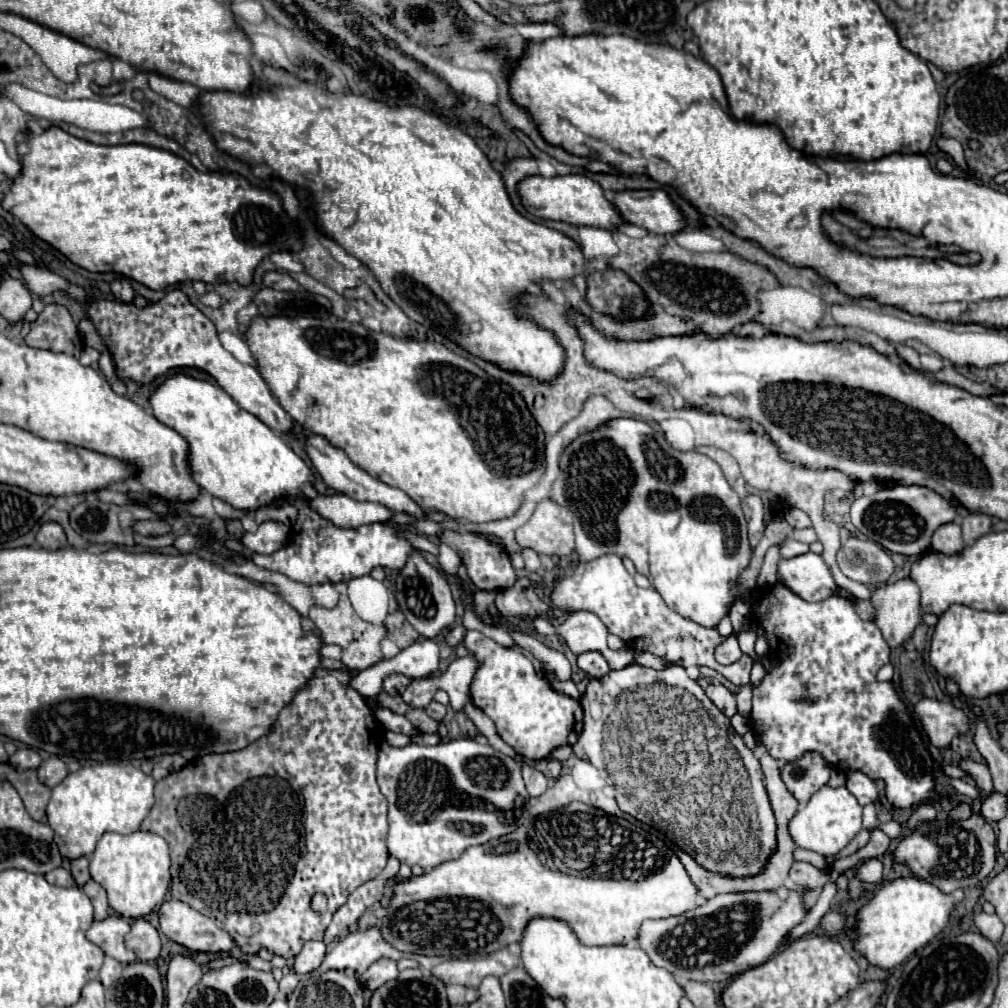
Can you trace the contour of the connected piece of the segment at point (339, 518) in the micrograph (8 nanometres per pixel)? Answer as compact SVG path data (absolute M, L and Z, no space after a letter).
M344 494L310 498L308 506L312 506L316 512L320 512L320 516L332 520L336 526L342 526L342 528L356 528L362 524L388 522L394 516L394 512L388 512L388 508L384 508L382 504L358 502Z

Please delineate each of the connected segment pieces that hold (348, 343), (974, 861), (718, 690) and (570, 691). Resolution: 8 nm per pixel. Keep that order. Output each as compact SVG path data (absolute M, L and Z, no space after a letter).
M258 316L252 326L246 332L246 342L252 348L254 356L260 362L260 374L268 382L272 394L278 398L280 406L304 428L312 430L314 434L324 436L334 448L340 448L346 452L346 456L362 470L366 470L370 476L376 476L384 480L388 486L404 490L420 508L424 510L440 510L448 514L450 518L464 518L468 522L492 522L510 518L518 512L522 506L522 494L532 490L542 482L542 476L546 472L546 448L544 448L544 432L536 424L536 418L524 404L524 398L520 392L516 392L510 384L492 378L486 374L480 366L476 366L470 358L464 354L458 354L450 348L446 348L440 342L420 342L420 340L396 340L390 334L384 332L372 332L364 328L362 324L350 324L346 320L318 320L318 318L262 318Z
M972 814L968 820L932 820L920 824L910 836L906 836L898 844L894 856L898 862L908 864L918 878L936 884L942 892L952 892L956 888L978 886L982 880L988 878L996 864L996 834L980 814Z
M710 684L710 686L706 688L706 696L708 696L728 718L732 718L732 716L736 714L736 698L734 698L734 694L732 694L726 686L722 686L722 684Z
M542 670L542 672L544 672L546 680L550 682L550 684L555 690L565 695L568 695L576 700L578 700L578 697L580 699L581 694L577 690L577 687L572 680L559 681L555 678L552 672L548 672L548 670Z

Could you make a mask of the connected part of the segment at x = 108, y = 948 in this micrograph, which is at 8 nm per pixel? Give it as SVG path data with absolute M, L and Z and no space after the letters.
M108 916L102 922L94 922L86 932L86 938L100 946L106 956L118 960L120 964L136 962L136 954L126 948L124 936L130 932L129 919L122 916Z

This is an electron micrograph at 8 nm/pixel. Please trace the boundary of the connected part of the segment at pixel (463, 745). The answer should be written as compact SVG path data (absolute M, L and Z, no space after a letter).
M470 736L438 746L408 744L402 748L390 746L384 738L378 748L376 778L380 792L388 800L388 852L400 862L408 866L418 864L424 870L434 868L446 860L456 860L470 846L484 844L514 832L522 824L524 802L530 798L522 782L520 764L490 746L478 744Z

